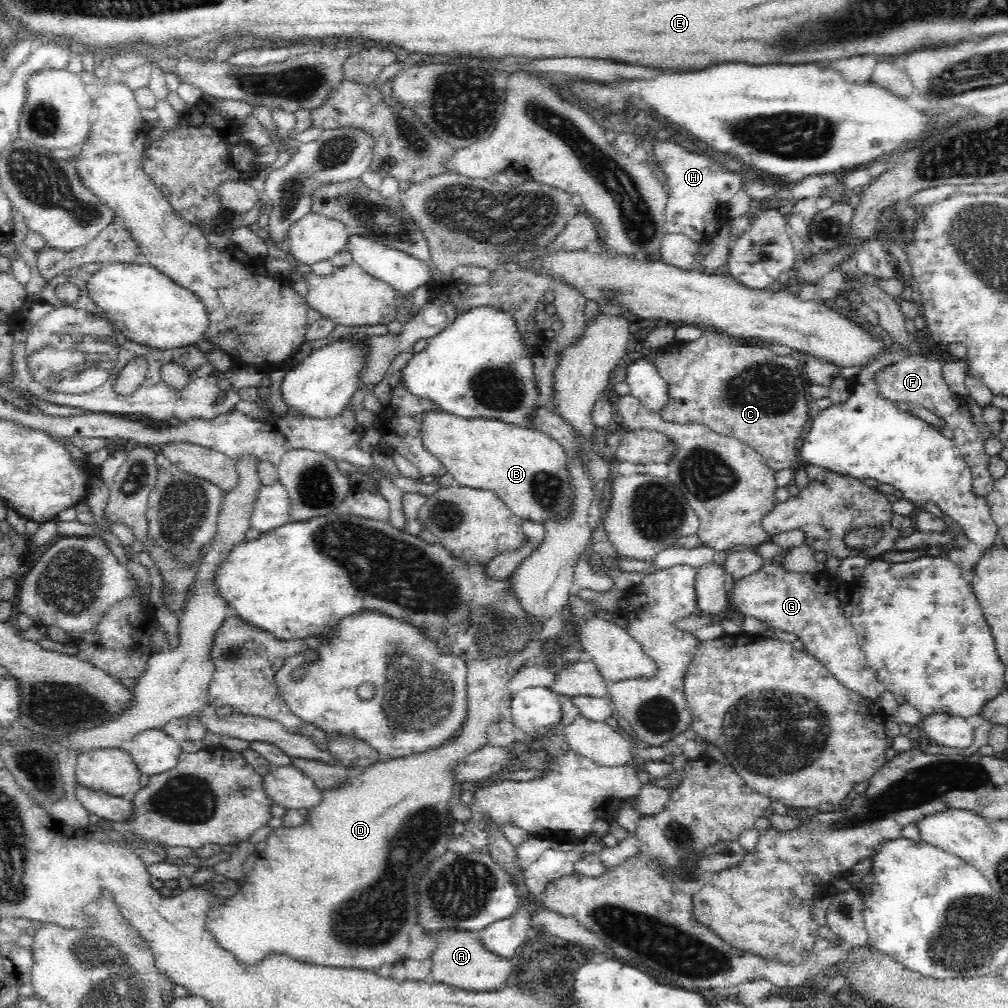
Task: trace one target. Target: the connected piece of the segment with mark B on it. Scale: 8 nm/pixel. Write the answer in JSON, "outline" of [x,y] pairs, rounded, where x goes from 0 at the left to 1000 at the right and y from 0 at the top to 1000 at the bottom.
{"outline":[[[438,407],[423,411],[418,430],[420,441],[436,454],[453,481],[490,487],[518,517],[543,521],[567,514],[570,482],[564,452],[546,431],[480,414],[458,415]]]}

